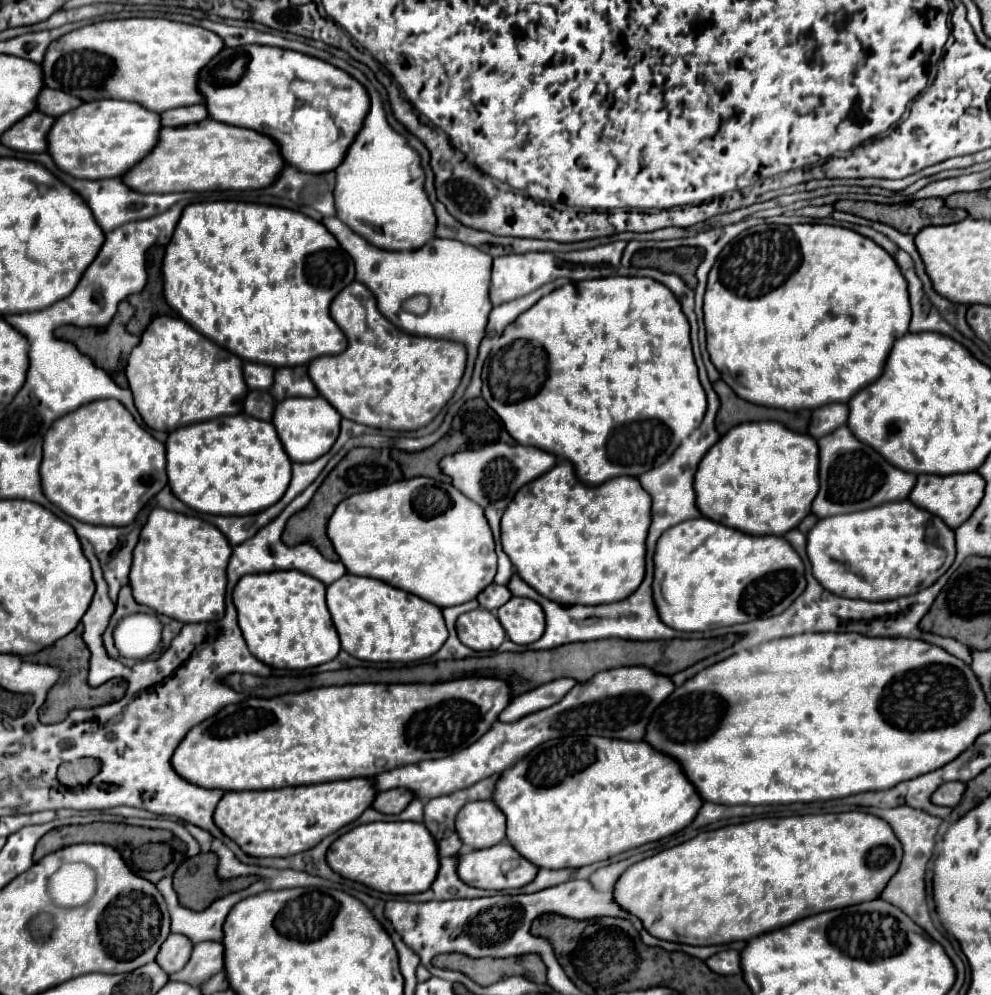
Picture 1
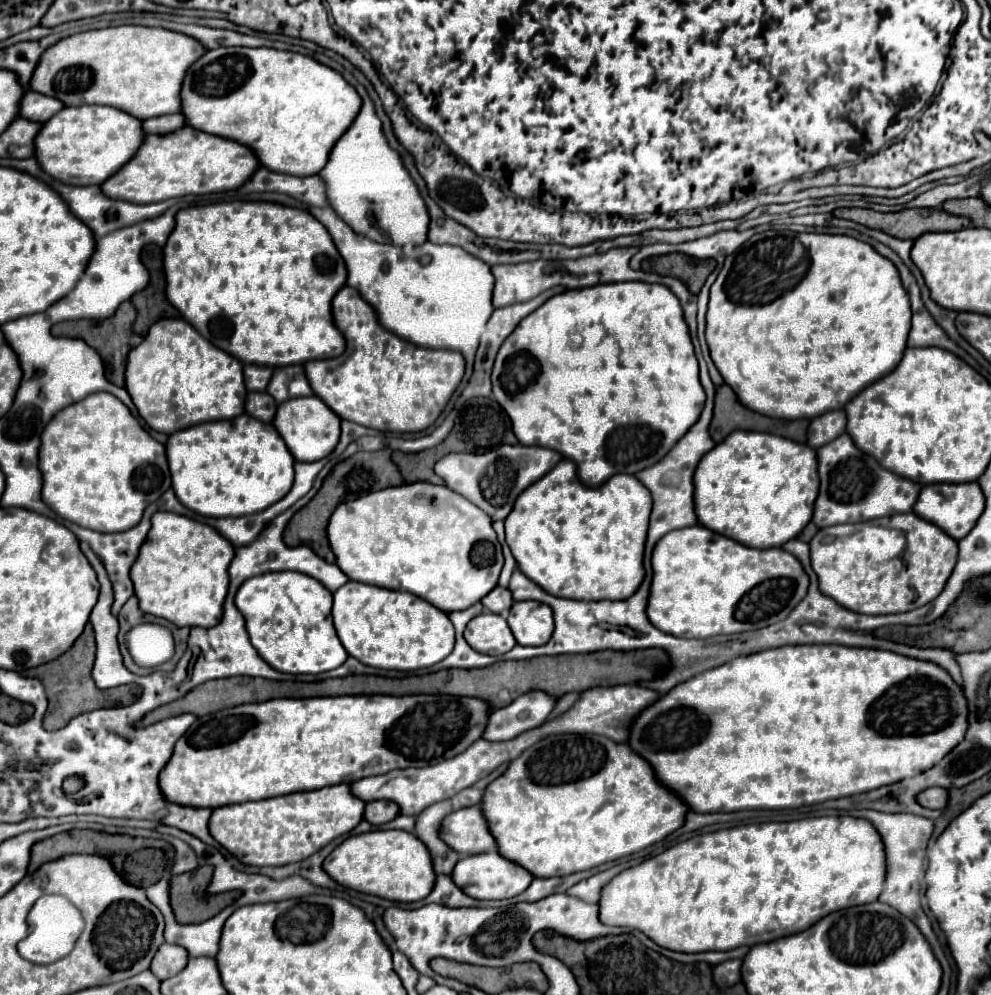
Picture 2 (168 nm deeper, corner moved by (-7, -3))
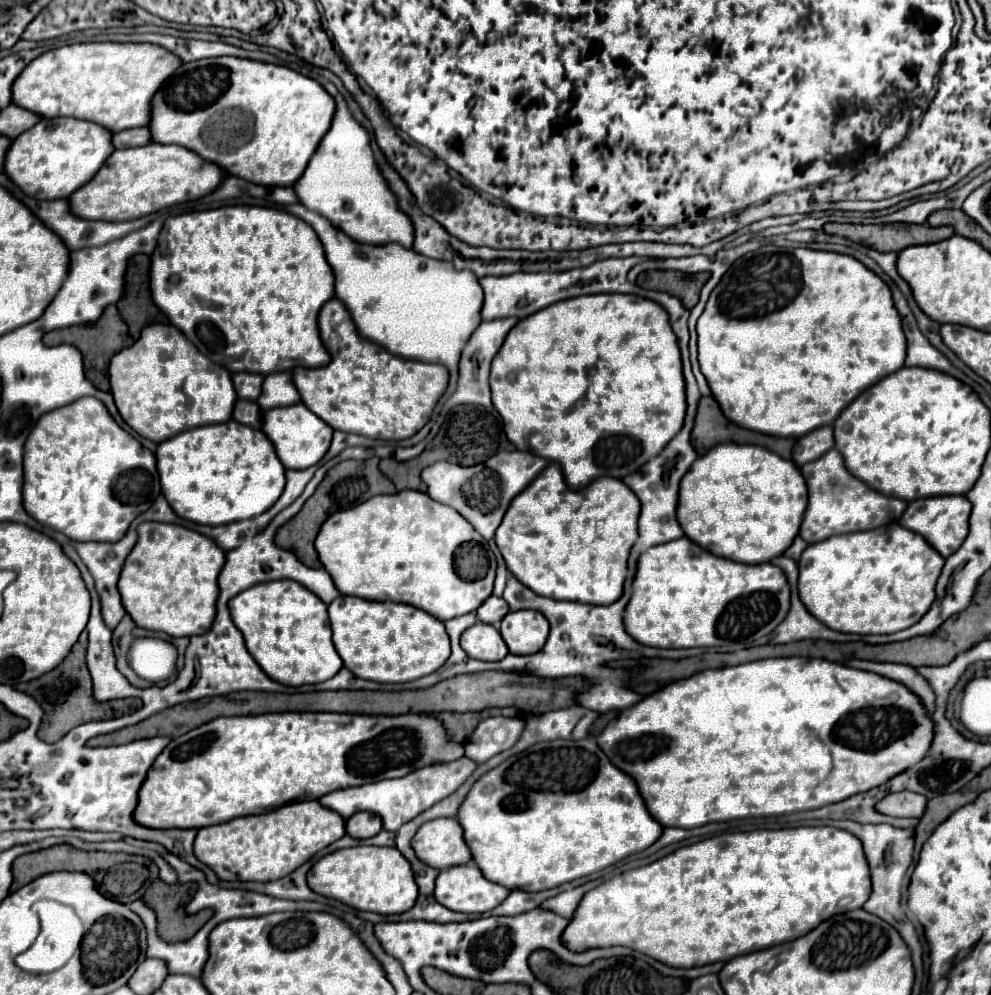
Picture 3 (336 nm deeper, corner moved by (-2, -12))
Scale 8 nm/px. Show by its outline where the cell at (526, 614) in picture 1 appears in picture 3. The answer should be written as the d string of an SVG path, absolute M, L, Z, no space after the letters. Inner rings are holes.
M510 611L500 623L500 633L510 653L532 655L542 649L548 639L548 621L540 611Z

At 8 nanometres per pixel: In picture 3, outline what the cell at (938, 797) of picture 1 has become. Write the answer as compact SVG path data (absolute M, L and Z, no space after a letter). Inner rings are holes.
M900 791L900 793L890 793L884 797L876 809L880 813L892 815L892 817L922 817L928 805L928 797L920 797L918 793L910 791Z

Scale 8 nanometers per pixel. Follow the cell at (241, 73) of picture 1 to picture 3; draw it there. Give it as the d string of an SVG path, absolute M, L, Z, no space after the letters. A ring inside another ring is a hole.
M212 57L182 63L180 69L158 89L152 99L152 141L176 143L192 149L206 161L214 161L230 175L258 185L294 185L304 173L314 149L330 129L336 113L334 97L314 79L274 63L262 63L238 57ZM250 113L254 129L250 137Z

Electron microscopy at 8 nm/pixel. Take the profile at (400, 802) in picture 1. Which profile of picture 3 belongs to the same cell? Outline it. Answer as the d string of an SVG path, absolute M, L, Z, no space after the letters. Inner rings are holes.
M360 811L356 815L352 815L346 821L346 833L356 837L356 839L366 839L366 837L374 837L382 831L382 821L378 815L368 813L368 811Z

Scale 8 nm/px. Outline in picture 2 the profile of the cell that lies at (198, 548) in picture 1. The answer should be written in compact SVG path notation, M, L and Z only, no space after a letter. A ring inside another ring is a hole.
M155 512L151 518L151 530L131 568L131 582L135 586L139 608L147 614L165 618L175 626L209 628L219 624L223 616L223 600L227 596L227 586L229 586L227 568L233 556L235 556L235 548L215 528L173 512Z

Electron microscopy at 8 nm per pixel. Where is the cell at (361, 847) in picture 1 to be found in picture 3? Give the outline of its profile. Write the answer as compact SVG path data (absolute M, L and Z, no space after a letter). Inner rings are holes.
M350 847L324 855L308 873L308 885L312 891L338 899L354 909L372 911L380 915L398 915L416 905L416 881L412 865L404 861L404 855L396 847Z

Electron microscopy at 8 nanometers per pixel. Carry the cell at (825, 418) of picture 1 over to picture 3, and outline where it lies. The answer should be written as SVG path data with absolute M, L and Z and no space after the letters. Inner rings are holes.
M824 425L824 427L814 429L812 433L798 439L796 449L792 453L792 461L798 467L802 467L804 463L822 457L832 447L834 447L834 431L830 425Z

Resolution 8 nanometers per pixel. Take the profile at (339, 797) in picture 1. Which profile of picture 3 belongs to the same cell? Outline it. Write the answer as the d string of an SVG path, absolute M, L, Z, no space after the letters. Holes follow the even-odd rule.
M302 801L302 803L282 805L264 815L246 815L246 817L232 819L228 823L202 827L198 829L198 835L194 841L194 853L202 863L210 865L220 879L234 881L238 877L240 881L272 881L296 871L300 865L312 859L318 851L342 839L344 835L346 835L346 819L342 815L336 815L336 811L320 805L318 801Z

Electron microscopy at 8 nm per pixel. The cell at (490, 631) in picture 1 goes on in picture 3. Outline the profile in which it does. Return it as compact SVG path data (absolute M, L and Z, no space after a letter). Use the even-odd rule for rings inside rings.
M480 621L462 633L460 645L468 657L480 661L500 661L508 655L508 647L500 631L494 625Z

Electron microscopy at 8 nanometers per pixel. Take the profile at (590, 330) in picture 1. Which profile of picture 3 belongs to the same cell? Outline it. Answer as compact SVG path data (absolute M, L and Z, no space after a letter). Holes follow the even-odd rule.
M582 295L574 297L568 301L560 301L554 305L548 305L540 309L538 313L524 317L518 321L518 325L508 333L502 349L492 361L492 371L490 371L490 387L492 387L492 403L494 409L500 413L504 421L504 433L510 443L516 445L520 451L536 453L544 459L556 461L566 477L566 483L570 489L584 489L584 485L590 485L596 477L616 477L624 479L640 465L648 463L672 437L682 429L684 425L684 413L686 413L686 385L684 385L684 375L682 375L682 359L680 359L680 347L676 341L676 335L672 333L672 327L668 325L668 313L664 313L664 307L638 297L638 295Z

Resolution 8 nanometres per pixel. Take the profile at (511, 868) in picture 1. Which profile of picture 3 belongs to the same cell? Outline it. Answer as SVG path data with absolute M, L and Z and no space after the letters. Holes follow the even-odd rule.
M474 863L456 865L440 871L434 889L434 897L444 907L462 913L492 911L508 895L510 895L508 887L488 881Z

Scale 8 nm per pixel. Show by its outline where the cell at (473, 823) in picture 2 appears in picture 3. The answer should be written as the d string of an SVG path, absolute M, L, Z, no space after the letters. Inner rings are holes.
M434 819L424 823L412 839L412 847L424 863L436 869L466 865L472 853L464 841L464 829L456 819Z

